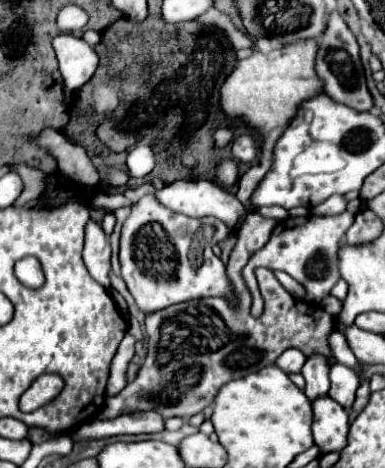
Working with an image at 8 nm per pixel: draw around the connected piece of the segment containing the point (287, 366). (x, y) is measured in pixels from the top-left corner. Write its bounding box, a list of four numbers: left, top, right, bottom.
[276,349,304,373]

